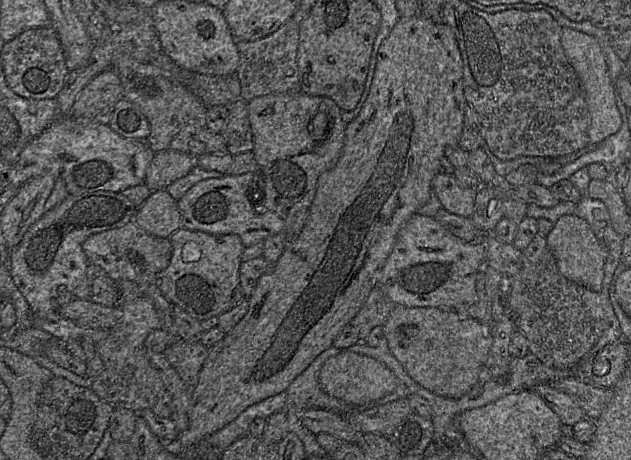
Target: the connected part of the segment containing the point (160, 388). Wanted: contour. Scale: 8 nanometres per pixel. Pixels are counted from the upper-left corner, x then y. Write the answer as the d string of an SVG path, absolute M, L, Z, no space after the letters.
M145 296L119 303L119 307L120 319L108 330L107 337L95 345L96 353L100 355L104 367L98 376L89 378L90 390L114 407L122 407L138 413L144 409L152 409L166 392L158 370L146 356L145 347L148 334L153 330L162 329L162 322L152 300Z

